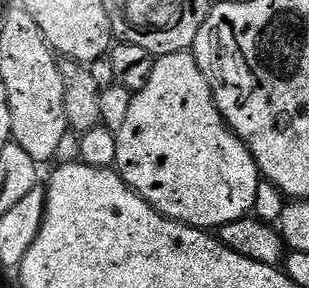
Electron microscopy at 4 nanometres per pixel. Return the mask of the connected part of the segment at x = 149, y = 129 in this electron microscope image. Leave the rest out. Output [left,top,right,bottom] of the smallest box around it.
[114,51,261,230]

